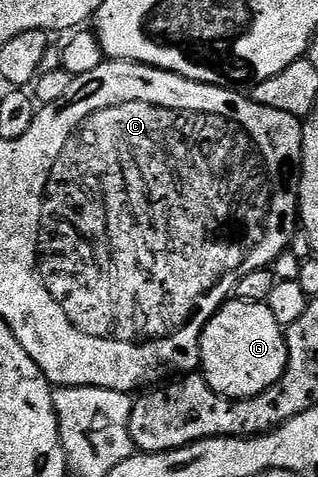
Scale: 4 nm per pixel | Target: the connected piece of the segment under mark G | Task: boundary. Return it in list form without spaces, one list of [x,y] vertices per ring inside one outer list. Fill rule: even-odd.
[[[232,298],[213,314],[199,343],[201,375],[218,396],[247,400],[269,390],[281,378],[287,365],[287,337],[284,325],[273,318],[266,302]]]

